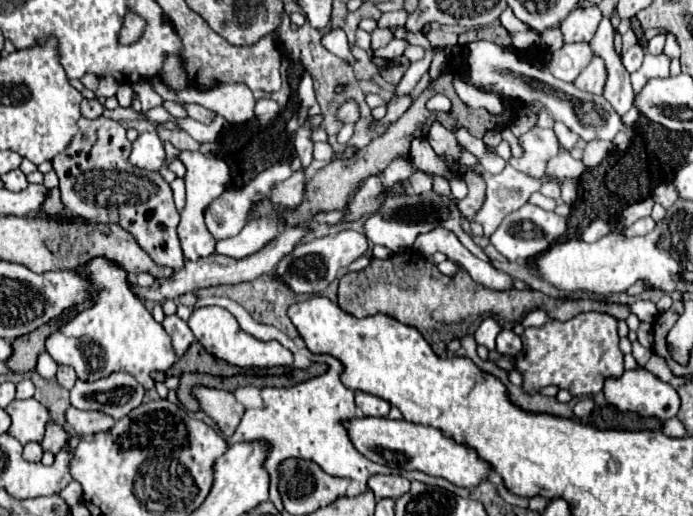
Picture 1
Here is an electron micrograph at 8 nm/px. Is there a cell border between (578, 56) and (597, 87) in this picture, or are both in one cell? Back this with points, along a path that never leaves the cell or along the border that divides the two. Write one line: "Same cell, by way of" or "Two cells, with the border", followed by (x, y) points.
Two cells, with the border (573, 83), (578, 78), (578, 75), (580, 75), (580, 73), (588, 66), (588, 63), (590, 63), (593, 56)

